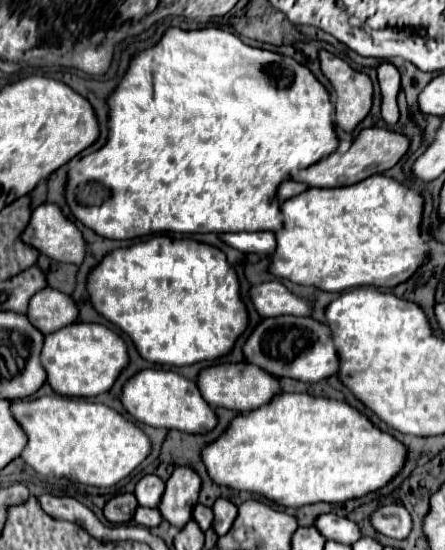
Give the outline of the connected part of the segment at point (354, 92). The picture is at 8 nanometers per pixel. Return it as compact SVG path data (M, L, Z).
M319 52L323 74L331 80L337 102L335 122L345 132L353 132L359 122L367 118L373 106L373 82L365 72L353 70L347 62L329 52Z

